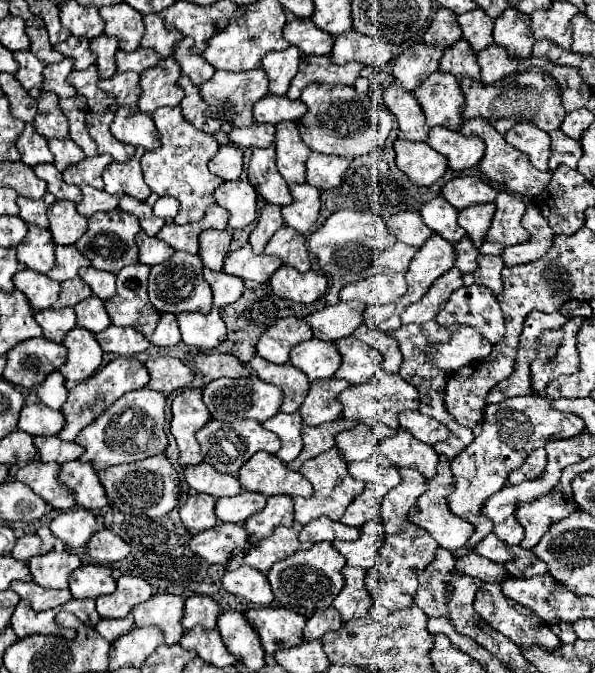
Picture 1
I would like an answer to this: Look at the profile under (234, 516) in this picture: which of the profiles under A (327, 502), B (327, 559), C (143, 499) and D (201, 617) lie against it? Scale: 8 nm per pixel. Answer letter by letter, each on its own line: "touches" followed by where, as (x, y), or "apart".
A: apart
B: apart
C: apart
D: apart

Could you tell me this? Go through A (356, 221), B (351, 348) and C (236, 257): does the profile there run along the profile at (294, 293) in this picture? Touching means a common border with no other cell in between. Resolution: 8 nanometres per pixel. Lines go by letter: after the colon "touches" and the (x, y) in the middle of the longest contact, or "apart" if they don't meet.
A: touches (327, 280)
B: apart
C: touches (274, 272)

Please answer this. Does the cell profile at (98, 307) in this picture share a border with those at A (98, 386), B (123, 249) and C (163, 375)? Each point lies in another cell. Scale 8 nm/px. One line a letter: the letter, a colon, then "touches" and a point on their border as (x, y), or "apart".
A: apart
B: apart
C: apart

